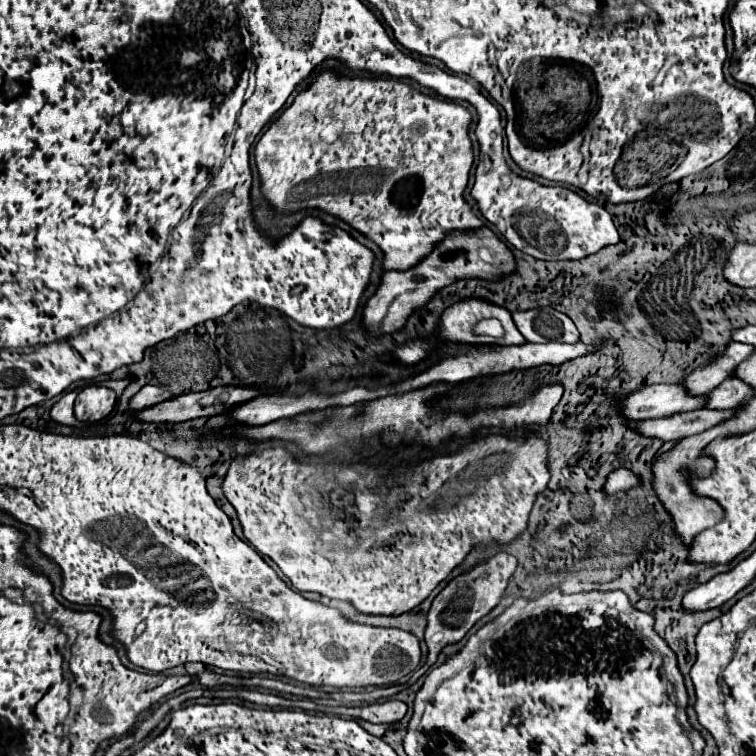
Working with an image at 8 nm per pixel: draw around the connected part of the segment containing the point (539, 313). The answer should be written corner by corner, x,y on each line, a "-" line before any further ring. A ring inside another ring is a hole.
553,307
517,311
513,313
513,321
529,343
549,343
549,341
577,343
579,341
579,331
575,323
565,313
555,311

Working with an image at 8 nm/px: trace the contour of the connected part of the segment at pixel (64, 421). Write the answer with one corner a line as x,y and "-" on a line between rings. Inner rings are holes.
71,391
71,393
65,393
51,409
51,419
61,423
61,425
69,425
69,427
83,427
81,421
75,419
73,415
73,401
77,397
77,391

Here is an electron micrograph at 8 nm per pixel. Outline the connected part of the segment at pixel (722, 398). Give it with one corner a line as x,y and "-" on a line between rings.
727,379
725,383
719,383
713,391
705,393
705,409
731,409
751,395
753,387
745,385
739,379

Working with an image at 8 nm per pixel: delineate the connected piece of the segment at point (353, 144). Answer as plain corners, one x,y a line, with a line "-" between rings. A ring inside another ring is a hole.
325,69
269,125
269,129
263,133
263,137
255,145
255,165
257,165
259,181
261,181
261,195
277,213
297,213
303,209
317,209
317,211
329,213
329,215
349,223
353,229
357,229
359,233
363,233
365,237
369,237
371,241
375,241
379,245
379,249
383,251
383,271
389,271
389,269
405,271
405,269
421,263
421,259
425,259
425,255
429,255
429,251
433,251
433,247
437,243
441,243
447,235
451,235
455,231
461,231
461,233
477,231
483,227
483,221
471,213
469,203
463,199
463,191
467,187
469,171
471,171
471,165
475,159
473,157
473,143
469,139
469,125
471,125
471,113
465,107
451,103
447,99
435,97
435,95
423,93
419,89
413,89
411,85
407,85
399,79
349,77
349,75
339,75
333,69

